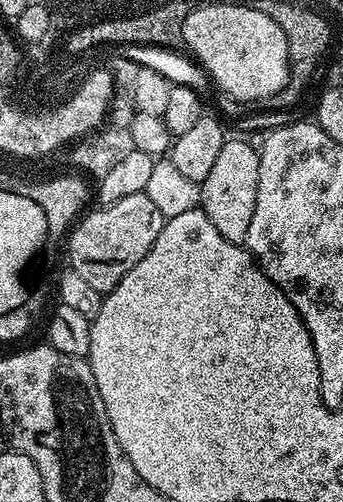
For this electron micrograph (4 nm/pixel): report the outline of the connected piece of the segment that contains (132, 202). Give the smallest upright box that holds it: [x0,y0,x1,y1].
[68,194,167,294]

